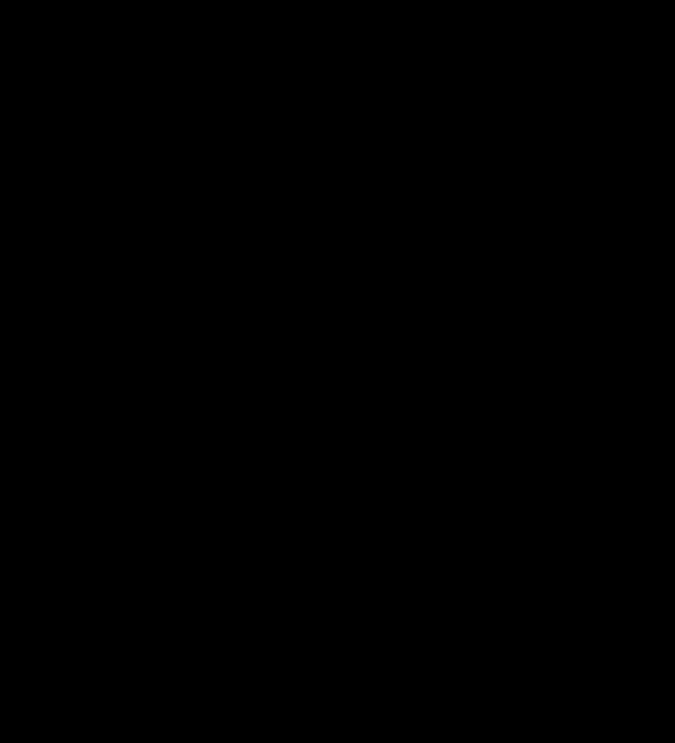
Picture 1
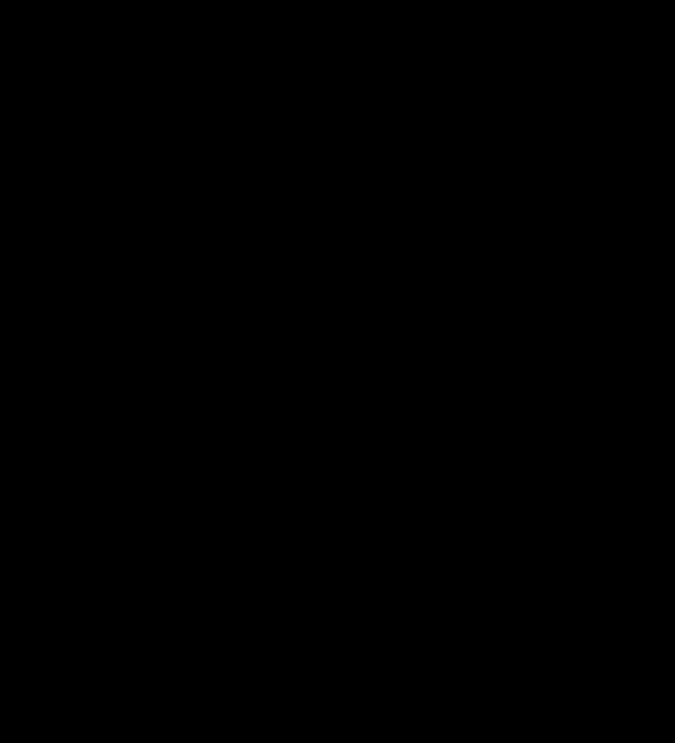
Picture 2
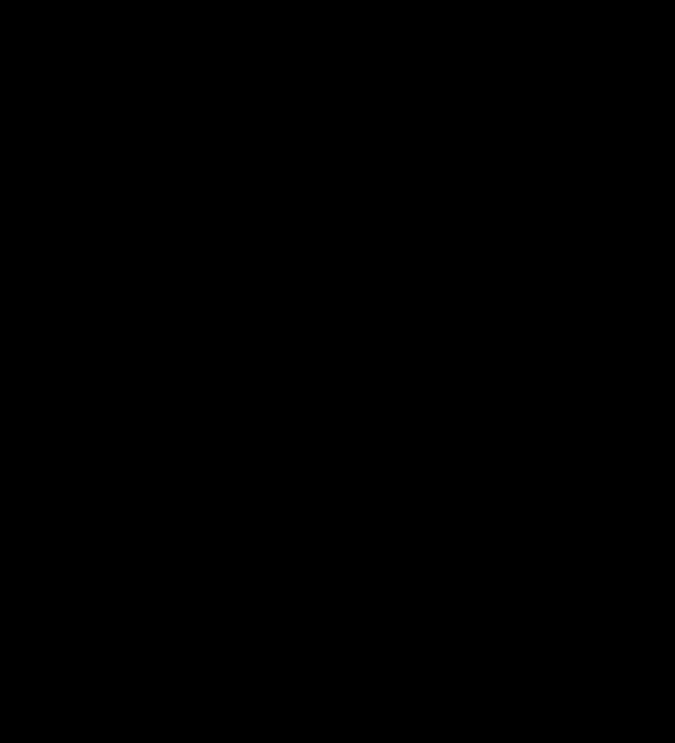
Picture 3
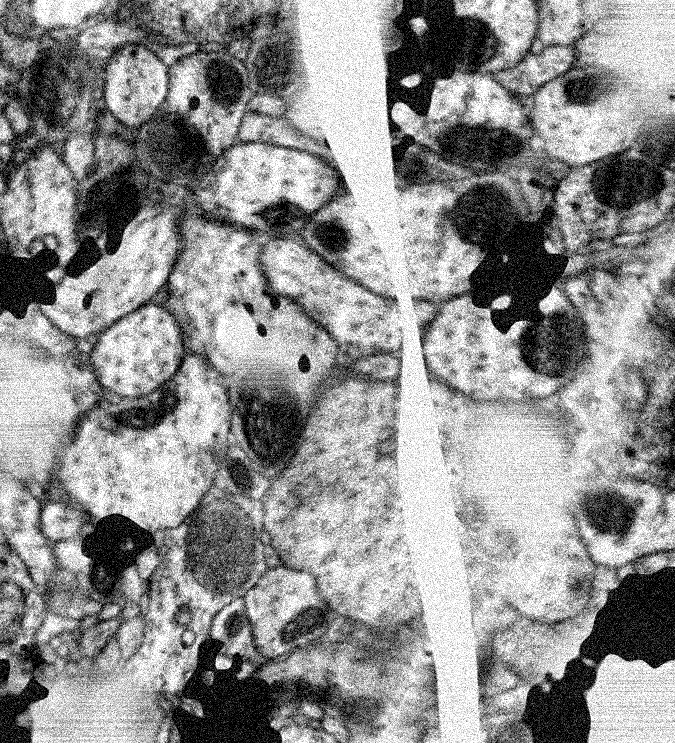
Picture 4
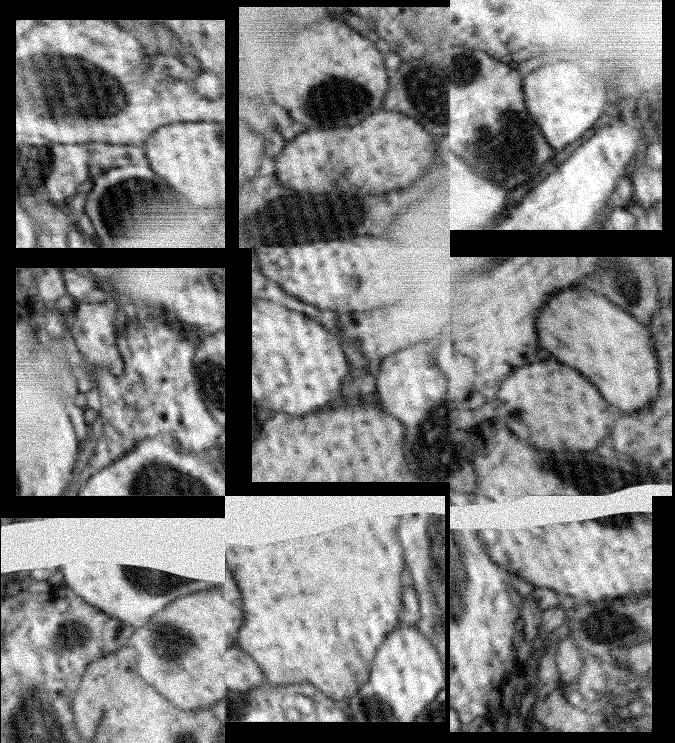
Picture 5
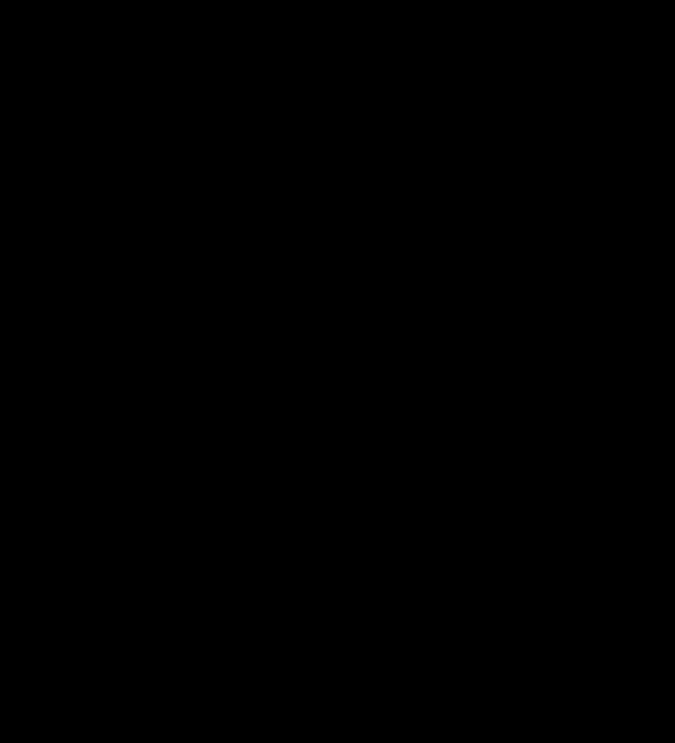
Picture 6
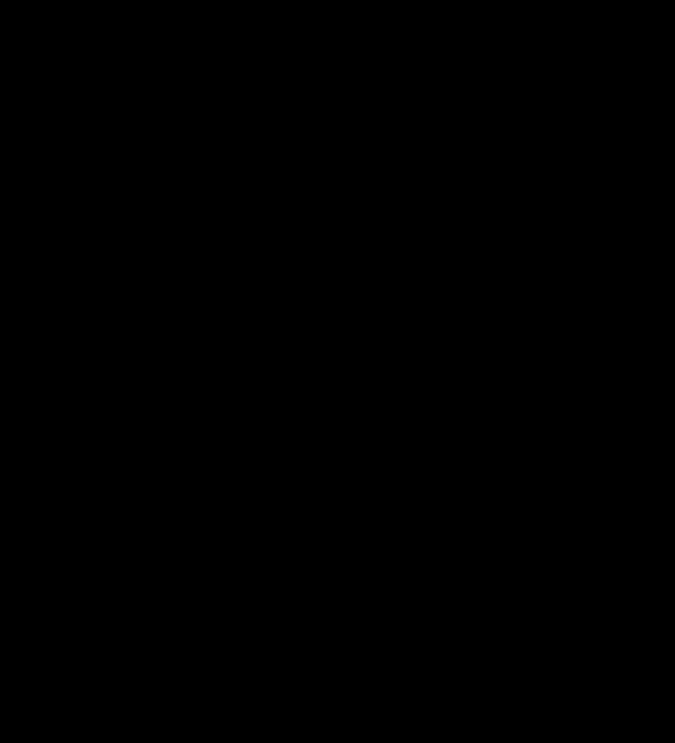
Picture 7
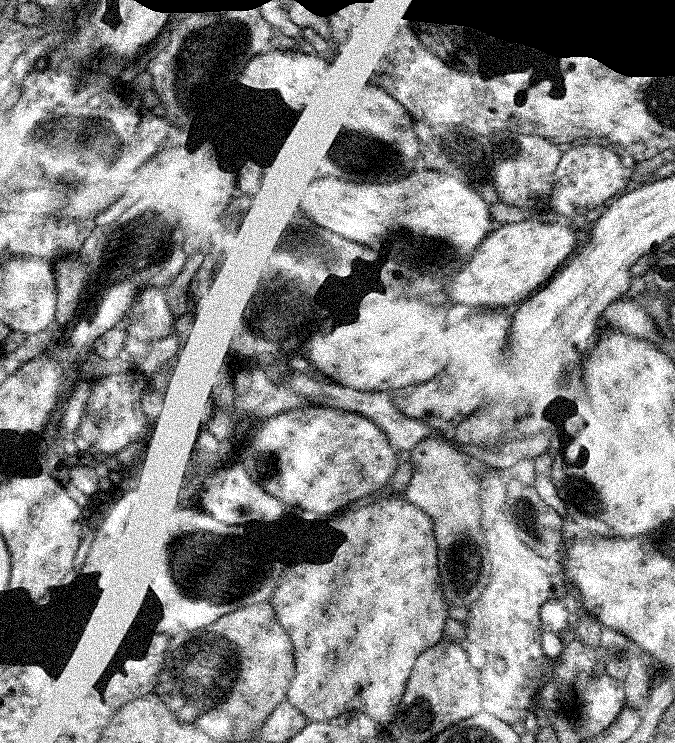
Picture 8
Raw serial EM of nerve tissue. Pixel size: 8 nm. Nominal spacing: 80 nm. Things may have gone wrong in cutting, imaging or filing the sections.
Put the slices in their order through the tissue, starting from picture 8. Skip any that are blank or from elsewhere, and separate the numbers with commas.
8, 5, 4

